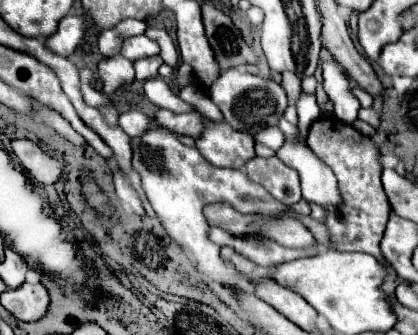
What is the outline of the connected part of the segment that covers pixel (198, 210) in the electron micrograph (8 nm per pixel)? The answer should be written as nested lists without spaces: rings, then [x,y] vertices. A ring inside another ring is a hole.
[[[156,122],[150,126],[148,132],[144,132],[144,136],[132,138],[132,150],[132,164],[142,176],[142,188],[154,212],[162,220],[166,232],[182,248],[192,252],[192,256],[198,262],[196,270],[202,276],[202,280],[208,284],[242,288],[244,276],[240,276],[230,262],[224,262],[220,258],[220,246],[208,240],[210,226],[202,214],[202,208],[210,202],[230,202],[238,212],[244,214],[282,214],[286,206],[274,200],[274,196],[260,188],[260,184],[252,184],[252,180],[248,180],[242,170],[226,170],[208,164],[196,148],[184,146],[172,130]],[[246,196],[258,198],[258,202],[250,202],[246,200]]]

